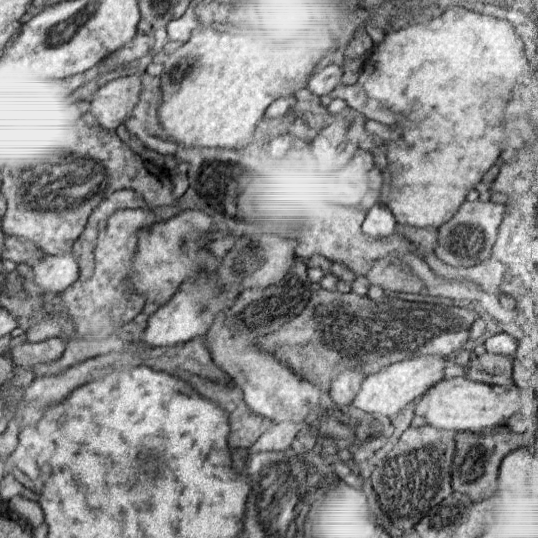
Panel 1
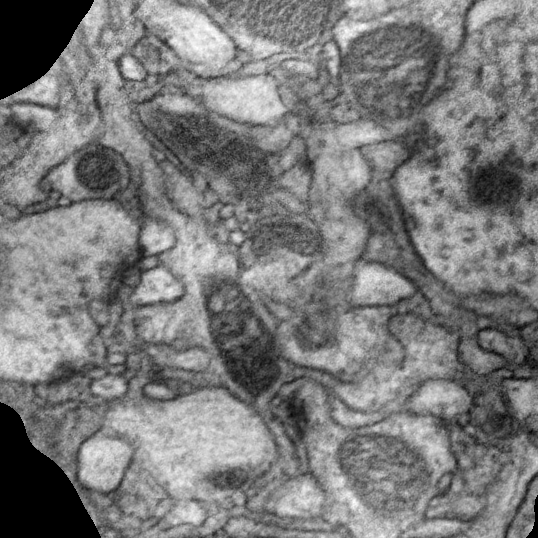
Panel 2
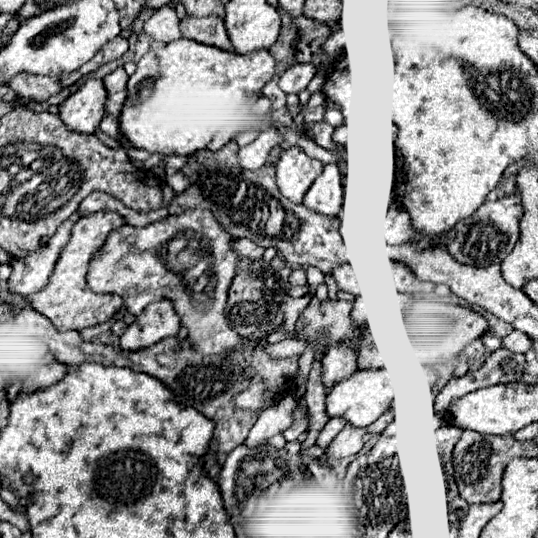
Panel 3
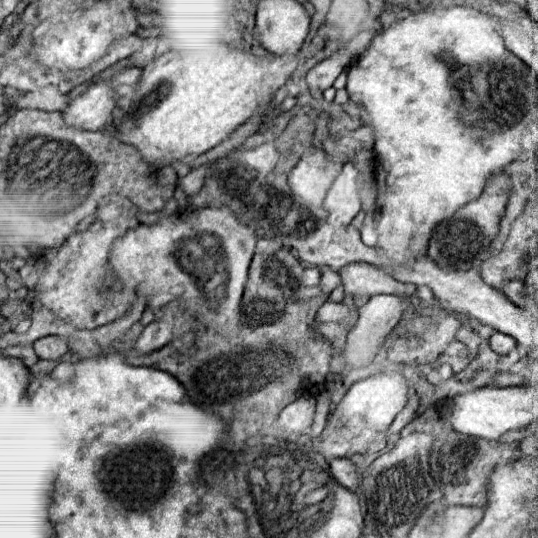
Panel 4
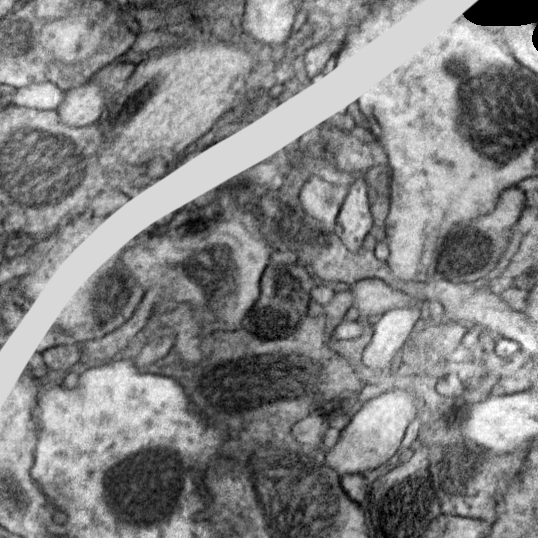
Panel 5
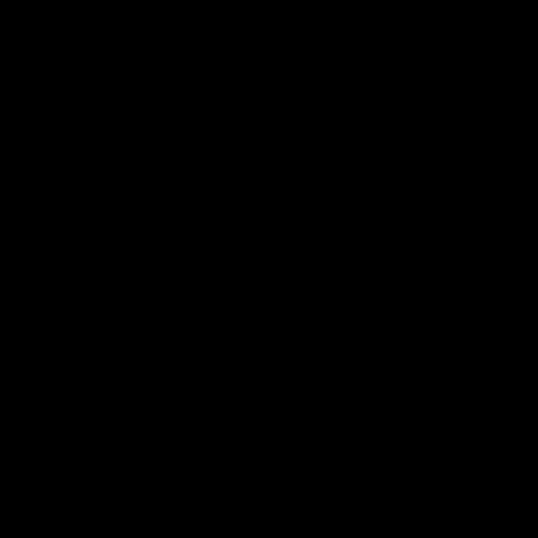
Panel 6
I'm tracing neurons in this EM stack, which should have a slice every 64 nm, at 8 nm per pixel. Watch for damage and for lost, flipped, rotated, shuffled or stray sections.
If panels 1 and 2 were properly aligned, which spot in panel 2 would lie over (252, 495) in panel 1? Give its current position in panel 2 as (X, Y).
(421, 100)

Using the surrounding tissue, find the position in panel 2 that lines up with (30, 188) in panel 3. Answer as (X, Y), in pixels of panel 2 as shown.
(392, 469)

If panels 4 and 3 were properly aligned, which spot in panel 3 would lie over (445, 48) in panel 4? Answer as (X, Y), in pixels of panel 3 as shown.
(455, 47)

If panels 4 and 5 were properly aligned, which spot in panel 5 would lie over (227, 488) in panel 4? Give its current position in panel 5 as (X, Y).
(235, 497)

